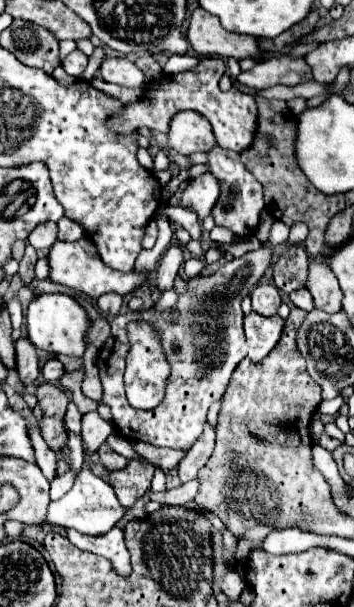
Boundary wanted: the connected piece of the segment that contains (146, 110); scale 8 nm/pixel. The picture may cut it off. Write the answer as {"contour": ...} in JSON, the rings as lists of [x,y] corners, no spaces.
{"contour":[[[202,58],[198,68],[168,76],[158,90],[148,90],[142,102],[126,105],[121,115],[110,118],[110,126],[118,130],[120,134],[128,134],[130,130],[140,130],[140,128],[150,128],[150,130],[168,134],[170,120],[174,114],[182,110],[194,110],[212,124],[212,130],[218,136],[216,138],[218,146],[226,150],[234,150],[234,152],[244,152],[252,146],[256,136],[258,106],[254,96],[250,94],[244,94],[240,90],[222,92],[218,88],[218,80],[222,78],[224,70],[226,70],[226,64],[222,58]]]}

